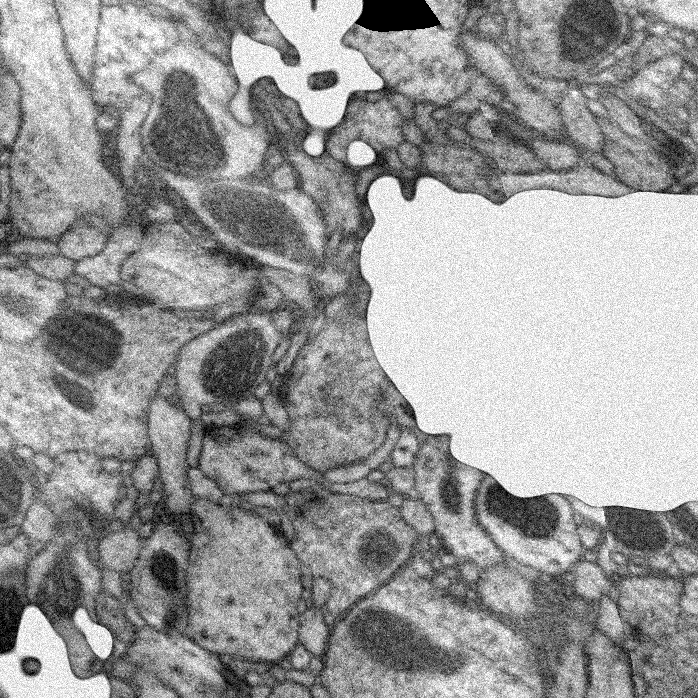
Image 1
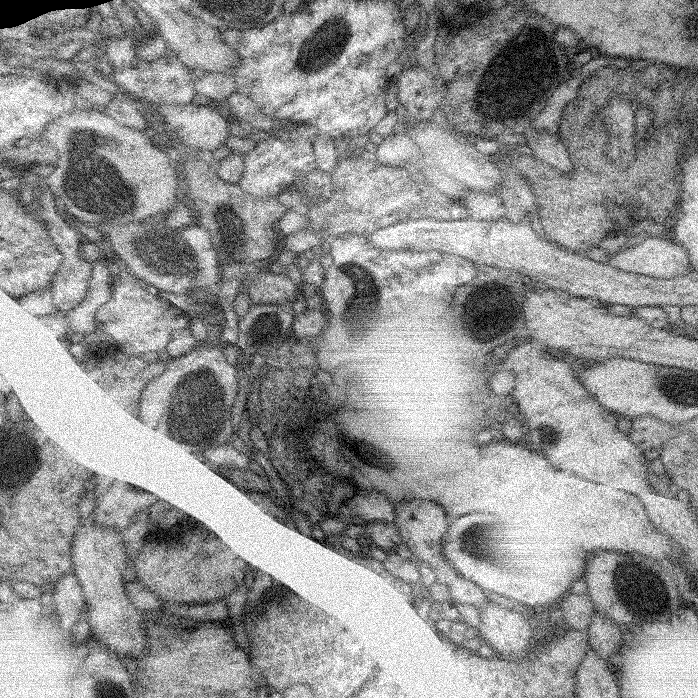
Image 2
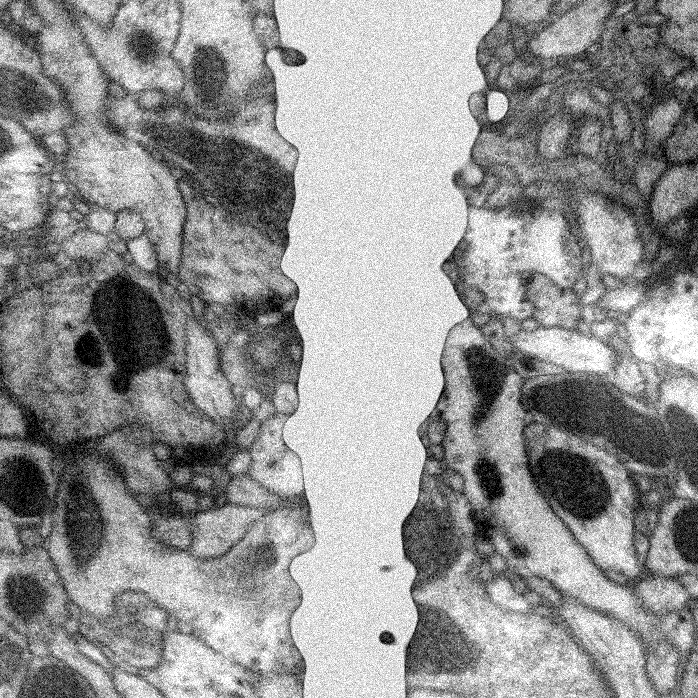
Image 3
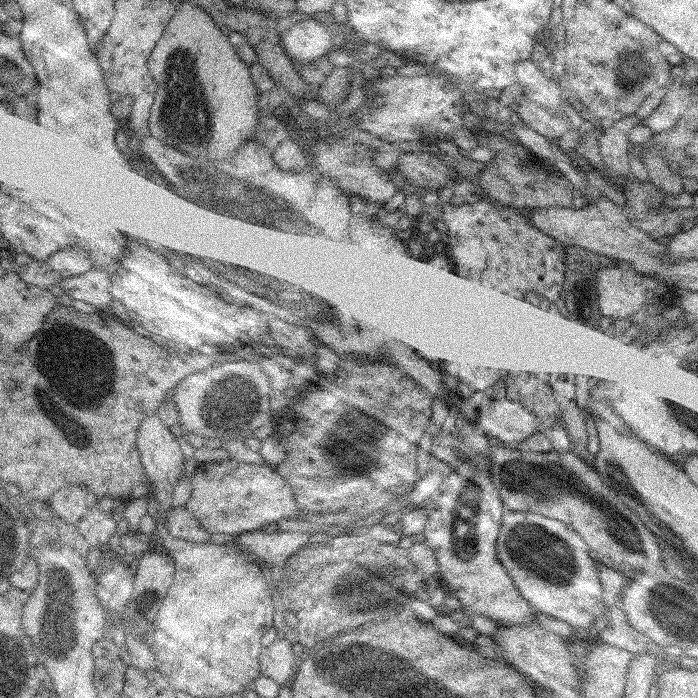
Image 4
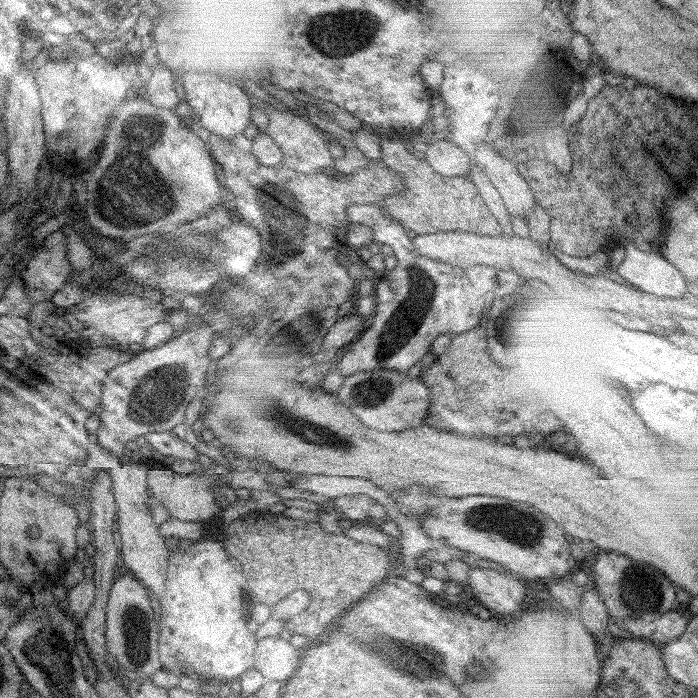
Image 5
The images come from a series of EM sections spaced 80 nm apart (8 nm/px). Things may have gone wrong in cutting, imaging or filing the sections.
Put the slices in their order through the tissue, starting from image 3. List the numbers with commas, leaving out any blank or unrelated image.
3, 4, 1, 2, 5

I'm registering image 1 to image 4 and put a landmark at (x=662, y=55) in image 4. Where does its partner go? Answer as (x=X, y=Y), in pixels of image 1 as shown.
(x=618, y=7)

